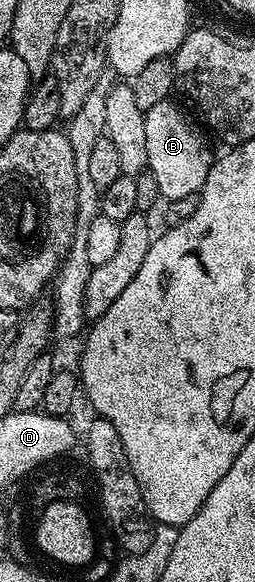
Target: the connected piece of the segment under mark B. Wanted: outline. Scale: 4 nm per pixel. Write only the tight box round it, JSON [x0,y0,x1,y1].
[144,99,215,202]

